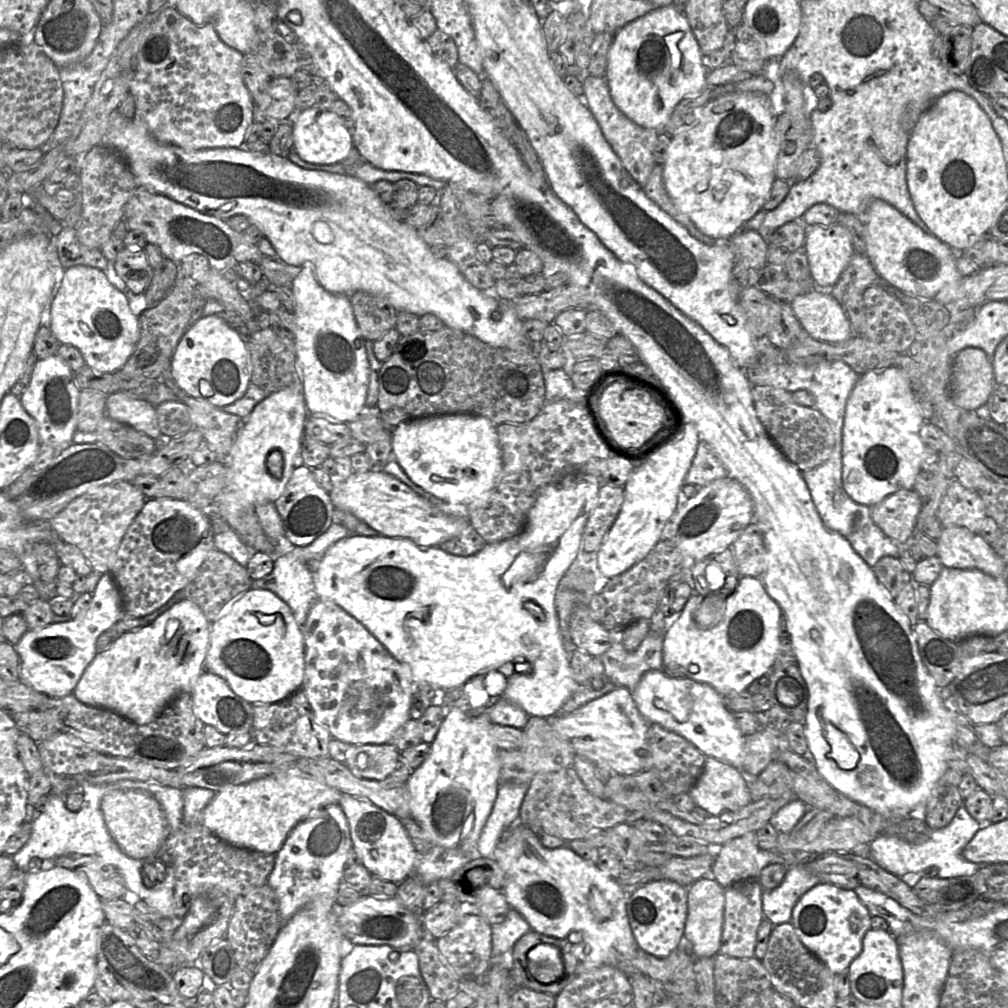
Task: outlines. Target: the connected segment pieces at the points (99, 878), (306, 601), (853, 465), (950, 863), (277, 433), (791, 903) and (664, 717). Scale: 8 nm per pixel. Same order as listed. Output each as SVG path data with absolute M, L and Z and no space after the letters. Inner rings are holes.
M68 854L56 859L43 859L42 870L54 866L82 874L101 901L125 898L128 889L123 876L113 865L94 855Z
M334 521L327 531L311 544L295 547L286 555L274 556L272 572L261 579L252 580L251 588L269 590L280 597L290 607L297 625L302 628L310 609L317 600L313 583L313 573L318 566L318 562L327 549L349 534L350 532L347 528L339 522Z
M891 366L859 376L846 402L842 431L842 486L853 501L871 507L901 489L913 489L925 446L920 438L924 422L907 376L899 367Z
M962 805L947 826L936 830L927 827L919 840L914 843L907 842L894 835L879 835L870 843L870 857L877 865L898 877L909 872L922 872L931 867L938 869L937 878L971 876L981 866L990 865L967 861L962 855L965 846L984 824L975 820Z
M281 390L269 394L255 406L225 458L229 467L229 484L207 509L214 534L231 529L230 516L239 510L265 502L274 503L279 498L294 469L303 465L301 445L306 417L307 408L301 391Z
M803 865L787 868L783 882L773 890L763 890L764 917L776 926L790 923L793 908L798 900L821 881Z
M653 669L643 675L632 691L632 697L638 711L649 723L656 723L666 730L682 736L706 757L714 757L729 763L743 772L746 736L742 734L731 711L725 706L723 697L713 687L705 683L696 682L687 677L670 677L662 669Z

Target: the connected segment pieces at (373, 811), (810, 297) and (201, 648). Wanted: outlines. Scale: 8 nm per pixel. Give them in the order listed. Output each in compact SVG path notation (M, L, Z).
M346 793L339 805L347 818L353 847L373 876L398 884L414 873L419 855L401 819L367 799Z
M811 291L795 297L790 305L803 330L816 340L838 344L848 341L854 335L843 306L831 294Z
M186 599L178 601L149 625L125 633L106 650L97 653L72 694L83 704L111 710L138 725L149 724L161 714L177 693L190 693L196 679L204 672L210 625L197 604Z

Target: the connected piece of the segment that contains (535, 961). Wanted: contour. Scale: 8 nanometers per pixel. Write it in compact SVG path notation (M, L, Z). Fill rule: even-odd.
M538 944L527 953L527 965L533 978L542 984L554 983L563 972L563 961L556 946Z

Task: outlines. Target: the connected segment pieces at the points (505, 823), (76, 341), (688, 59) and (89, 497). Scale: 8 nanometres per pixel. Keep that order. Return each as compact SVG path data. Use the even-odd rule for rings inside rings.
M501 782L491 814L477 843L481 857L493 858L503 832L519 820L519 812L529 784Z
M84 265L64 271L50 304L49 329L61 345L77 348L87 366L107 373L124 366L140 336L139 316L131 312L125 294L109 282L102 270Z
M668 5L668 6L664 6L664 7L660 7L658 9L655 9L655 10L645 14L644 16L635 19L634 21L630 22L629 24L625 25L623 28L618 30L615 33L615 35L614 35L614 39L612 41L611 47L609 49L609 52L608 52L607 67L606 67L606 72L605 72L605 78L606 78L607 83L608 83L610 95L611 95L611 98L612 98L614 104L617 106L617 108L627 118L629 118L631 121L633 121L637 125L639 125L641 127L644 127L644 128L651 128L651 129L655 129L655 130L662 130L662 131L659 131L659 132L664 132L663 131L664 127L666 126L666 124L667 124L667 122L668 122L672 112L674 111L675 107L679 104L679 102L681 100L683 100L687 96L695 96L695 95L697 95L698 93L702 92L708 86L708 83L706 82L706 75L707 75L707 68L702 63L702 53L701 53L699 44L698 44L698 42L697 42L697 40L696 40L692 30L691 30L691 27L689 25L688 19L686 18L684 13L679 12L673 5Z
M115 481L76 498L55 515L50 523L63 541L81 550L93 571L111 574L123 536L146 500L144 494L131 482Z

